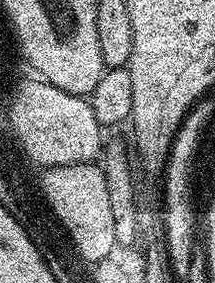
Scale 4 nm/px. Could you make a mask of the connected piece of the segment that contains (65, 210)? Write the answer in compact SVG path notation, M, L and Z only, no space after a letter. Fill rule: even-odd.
M90 162L47 168L40 174L41 192L45 195L54 218L65 227L65 232L73 243L72 251L78 252L85 262L110 259L117 248L117 239L115 217L112 216L111 205L107 202L105 173L96 163Z

